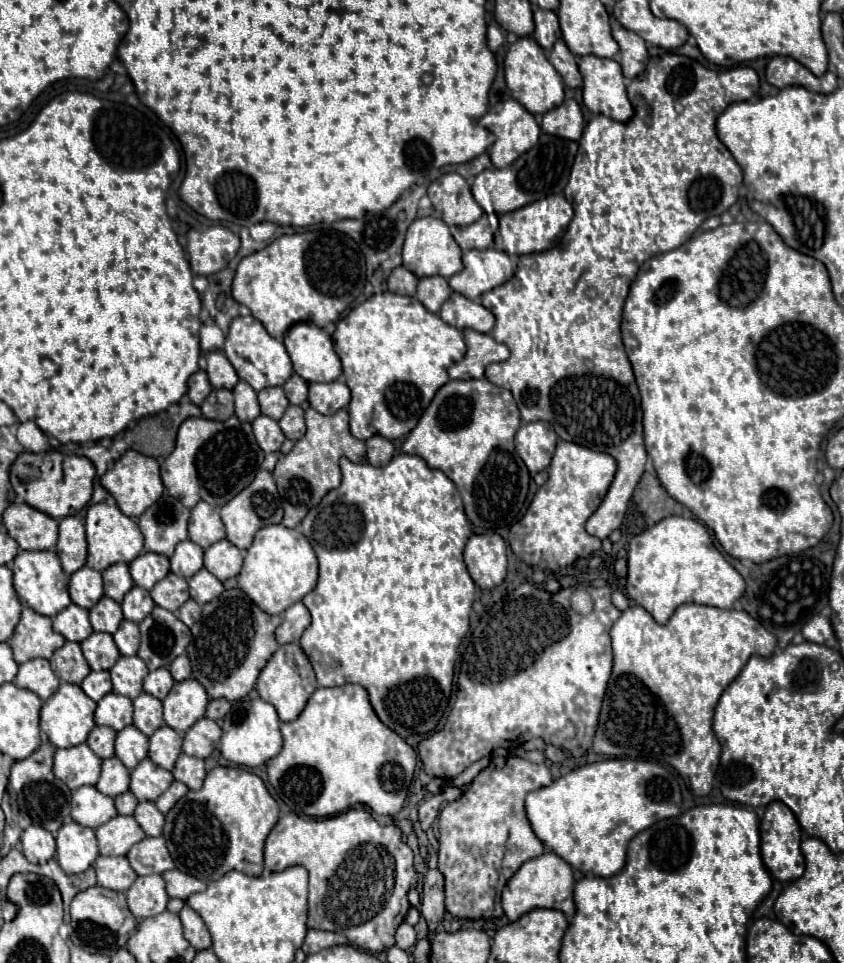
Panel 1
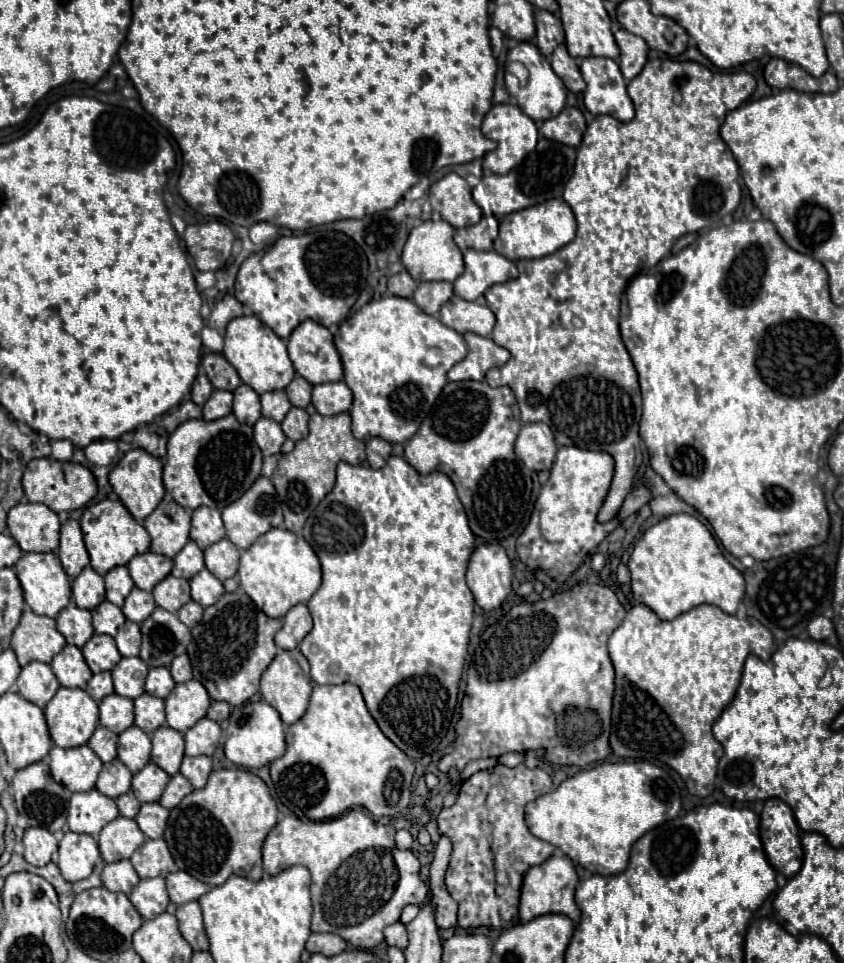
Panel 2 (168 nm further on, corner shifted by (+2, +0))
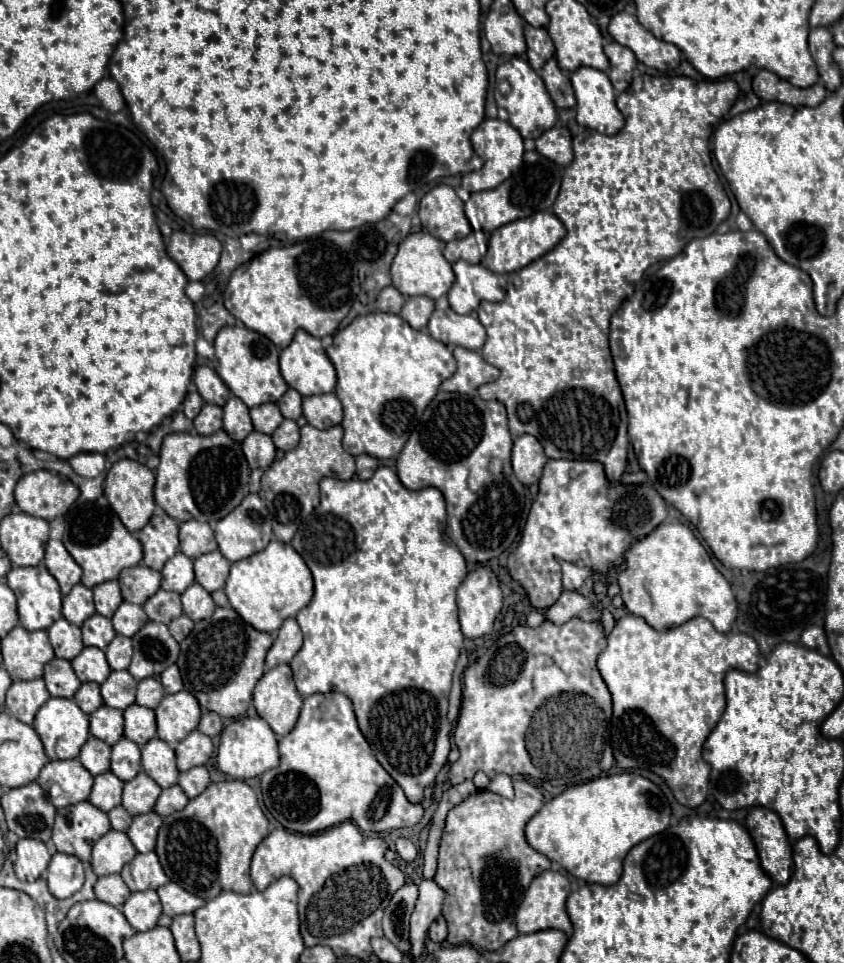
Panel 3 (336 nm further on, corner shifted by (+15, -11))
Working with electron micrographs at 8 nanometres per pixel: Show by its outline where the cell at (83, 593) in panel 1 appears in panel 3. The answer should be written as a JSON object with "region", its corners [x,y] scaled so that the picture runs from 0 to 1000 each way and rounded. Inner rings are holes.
{"region":[[[98,606],[86,609],[86,613],[75,621],[75,642],[89,650],[96,650],[110,638],[110,615]]]}

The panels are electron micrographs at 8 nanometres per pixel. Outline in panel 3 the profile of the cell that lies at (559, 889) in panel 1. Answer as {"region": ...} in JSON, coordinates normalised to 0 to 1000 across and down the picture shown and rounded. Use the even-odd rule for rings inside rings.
{"region":[[[646,903],[639,910],[634,910],[613,943],[613,949],[610,949],[615,970],[629,970],[629,968],[648,966],[648,964],[660,964],[660,966],[667,966],[672,972],[677,972],[679,962],[677,962],[672,945],[669,945],[672,928],[674,928],[674,914],[665,906]]]}

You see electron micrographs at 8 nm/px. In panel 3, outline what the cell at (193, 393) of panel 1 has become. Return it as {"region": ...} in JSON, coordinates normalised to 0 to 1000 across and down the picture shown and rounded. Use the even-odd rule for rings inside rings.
{"region":[[[226,405],[226,407],[219,411],[219,415],[217,415],[217,430],[229,436],[229,434],[236,430],[238,422],[241,422],[241,413],[236,411],[233,405]]]}

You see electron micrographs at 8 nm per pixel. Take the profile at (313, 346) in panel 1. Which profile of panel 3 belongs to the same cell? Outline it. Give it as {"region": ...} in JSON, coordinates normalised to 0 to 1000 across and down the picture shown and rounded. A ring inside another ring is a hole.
{"region":[[[352,343],[352,347],[345,353],[345,357],[333,363],[333,368],[331,368],[331,382],[333,382],[333,390],[338,393],[338,397],[345,403],[350,403],[357,411],[387,409],[387,407],[395,407],[395,403],[399,399],[397,382],[395,382],[392,374],[387,372],[387,368],[385,368],[385,363],[380,359],[380,353],[371,351],[361,343]]]}

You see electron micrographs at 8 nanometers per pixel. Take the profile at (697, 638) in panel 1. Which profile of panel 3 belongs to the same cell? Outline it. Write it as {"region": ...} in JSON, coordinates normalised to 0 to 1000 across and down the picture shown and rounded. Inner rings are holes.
{"region":[[[743,638],[743,640],[738,640],[738,642],[731,644],[729,652],[726,652],[726,654],[722,656],[722,660],[719,660],[719,667],[722,667],[719,673],[717,673],[717,675],[710,679],[710,683],[707,683],[707,694],[710,694],[710,698],[712,698],[712,702],[714,702],[714,706],[717,706],[717,710],[719,710],[722,719],[724,719],[724,723],[726,723],[724,762],[726,762],[729,766],[726,766],[726,771],[724,771],[724,777],[726,777],[729,793],[731,793],[733,798],[771,800],[771,802],[781,804],[781,806],[790,812],[790,816],[797,820],[802,833],[807,833],[807,835],[812,835],[812,837],[819,837],[819,839],[831,837],[831,835],[835,833],[835,827],[838,827],[840,800],[842,800],[842,795],[831,787],[831,777],[833,777],[833,771],[838,768],[840,760],[847,756],[847,752],[852,750],[852,746],[854,746],[854,741],[857,741],[857,737],[859,737],[859,712],[857,712],[857,704],[859,704],[859,700],[861,700],[866,694],[873,694],[873,696],[880,696],[880,698],[895,698],[895,696],[899,694],[899,692],[897,692],[897,687],[899,687],[899,671],[897,671],[897,667],[895,667],[890,660],[878,658],[878,656],[861,656],[861,658],[850,656],[850,654],[845,652],[845,648],[842,648],[838,642],[831,642],[831,640],[814,644],[812,648],[802,650],[802,652],[781,656],[781,654],[771,652],[762,642],[750,640],[750,638]]]}

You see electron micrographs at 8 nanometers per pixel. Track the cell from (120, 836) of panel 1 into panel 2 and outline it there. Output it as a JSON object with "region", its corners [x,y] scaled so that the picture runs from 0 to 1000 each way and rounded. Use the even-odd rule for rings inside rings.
{"region":[[[149,848],[130,853],[116,867],[116,880],[126,896],[152,892],[171,873],[173,867],[168,867],[161,853]]]}

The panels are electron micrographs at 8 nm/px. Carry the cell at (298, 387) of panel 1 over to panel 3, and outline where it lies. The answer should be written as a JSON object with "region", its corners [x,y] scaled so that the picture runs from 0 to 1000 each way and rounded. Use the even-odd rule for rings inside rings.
{"region":[[[342,403],[342,405],[333,411],[333,415],[328,417],[328,422],[331,422],[331,426],[333,426],[333,430],[335,430],[338,434],[352,436],[352,434],[357,432],[357,415],[359,415],[359,411],[357,411],[352,405]]]}

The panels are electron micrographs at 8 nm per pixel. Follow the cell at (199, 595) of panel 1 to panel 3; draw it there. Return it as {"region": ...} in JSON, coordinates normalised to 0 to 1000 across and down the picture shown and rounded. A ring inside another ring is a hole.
{"region":[[[229,604],[214,617],[214,627],[217,627],[217,638],[229,642],[229,646],[248,642],[252,638],[252,633],[255,633],[255,625],[252,625],[250,617],[233,604]]]}

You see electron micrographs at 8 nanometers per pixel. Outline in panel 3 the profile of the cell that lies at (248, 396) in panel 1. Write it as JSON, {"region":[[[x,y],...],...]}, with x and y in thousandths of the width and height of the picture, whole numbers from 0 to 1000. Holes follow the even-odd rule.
{"region":[[[278,411],[264,422],[264,447],[281,459],[288,459],[288,455],[300,447],[295,424]]]}

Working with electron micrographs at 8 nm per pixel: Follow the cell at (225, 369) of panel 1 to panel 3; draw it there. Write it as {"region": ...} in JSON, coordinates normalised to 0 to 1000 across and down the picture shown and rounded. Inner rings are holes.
{"region":[[[233,380],[231,388],[229,388],[229,397],[231,397],[236,409],[241,411],[241,415],[248,420],[264,422],[274,413],[274,407],[267,401],[267,397],[248,380]]]}

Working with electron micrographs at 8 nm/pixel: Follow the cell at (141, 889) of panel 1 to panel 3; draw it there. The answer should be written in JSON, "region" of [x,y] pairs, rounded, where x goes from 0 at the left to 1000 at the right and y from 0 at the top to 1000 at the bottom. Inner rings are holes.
{"region":[[[184,924],[158,926],[143,941],[143,947],[162,968],[172,968],[184,964],[191,951],[191,937]]]}

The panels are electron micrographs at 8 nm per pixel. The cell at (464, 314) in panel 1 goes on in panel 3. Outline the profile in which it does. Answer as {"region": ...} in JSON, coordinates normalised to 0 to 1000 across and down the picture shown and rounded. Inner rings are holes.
{"region":[[[518,320],[506,340],[515,353],[520,353],[525,357],[549,359],[556,363],[568,363],[577,351],[575,341],[565,332],[565,328],[556,328],[556,326],[546,328],[546,326],[537,324],[534,320],[530,320],[530,322]]]}

